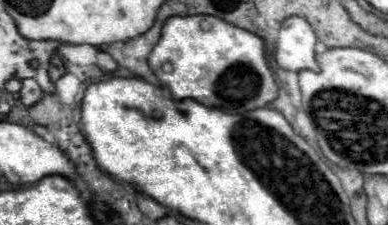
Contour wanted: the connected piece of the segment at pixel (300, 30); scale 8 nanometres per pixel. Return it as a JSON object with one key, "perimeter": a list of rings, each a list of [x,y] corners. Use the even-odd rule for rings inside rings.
{"perimeter":[[[289,17],[279,29],[275,59],[281,69],[287,71],[319,71],[315,63],[317,35],[303,17]]]}

